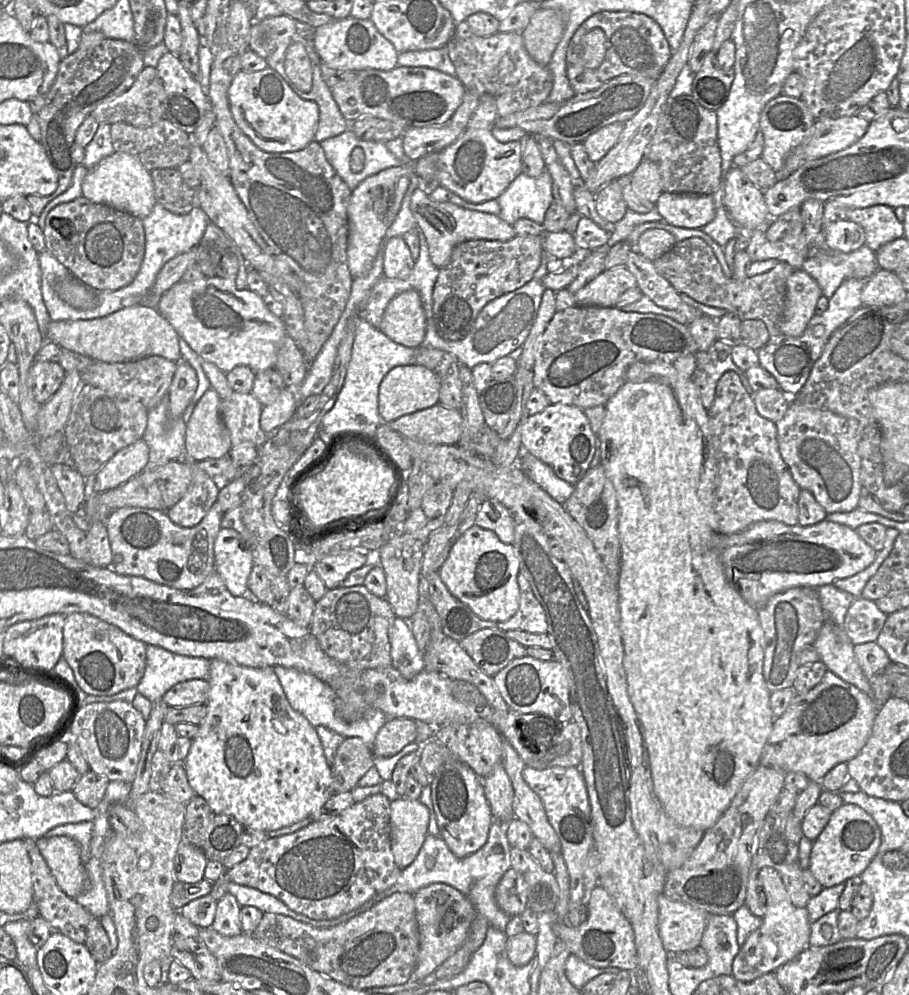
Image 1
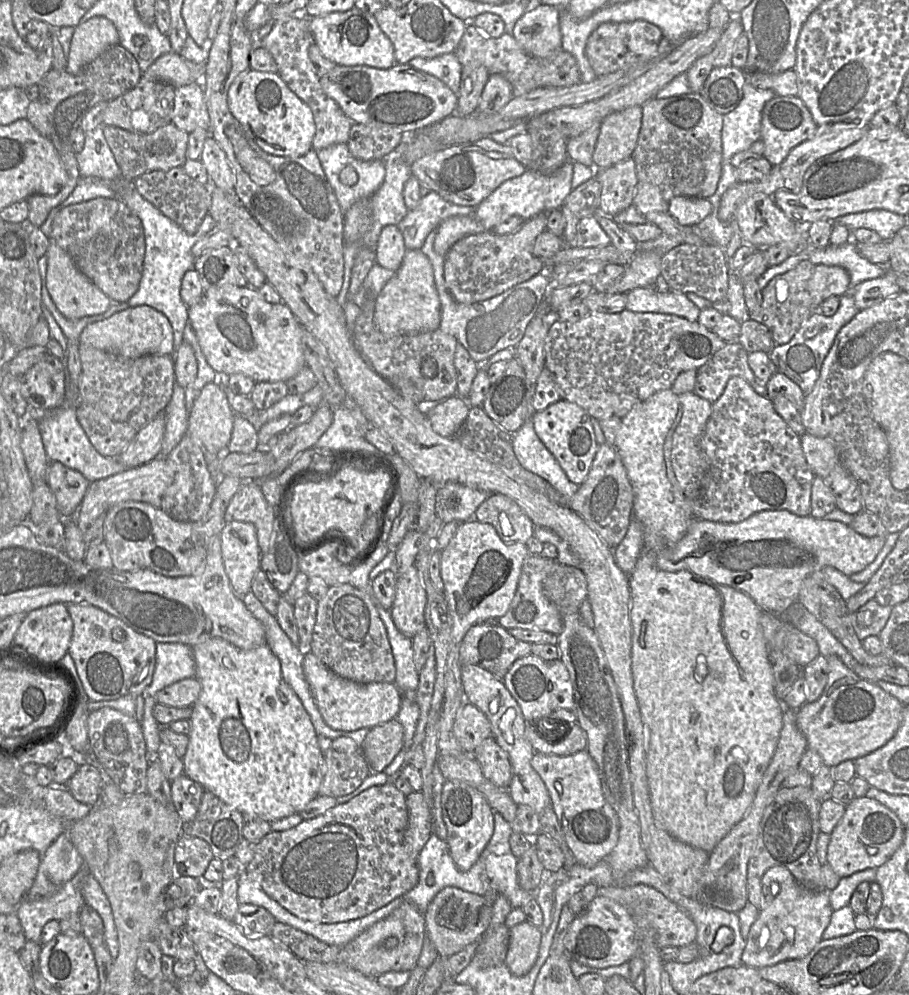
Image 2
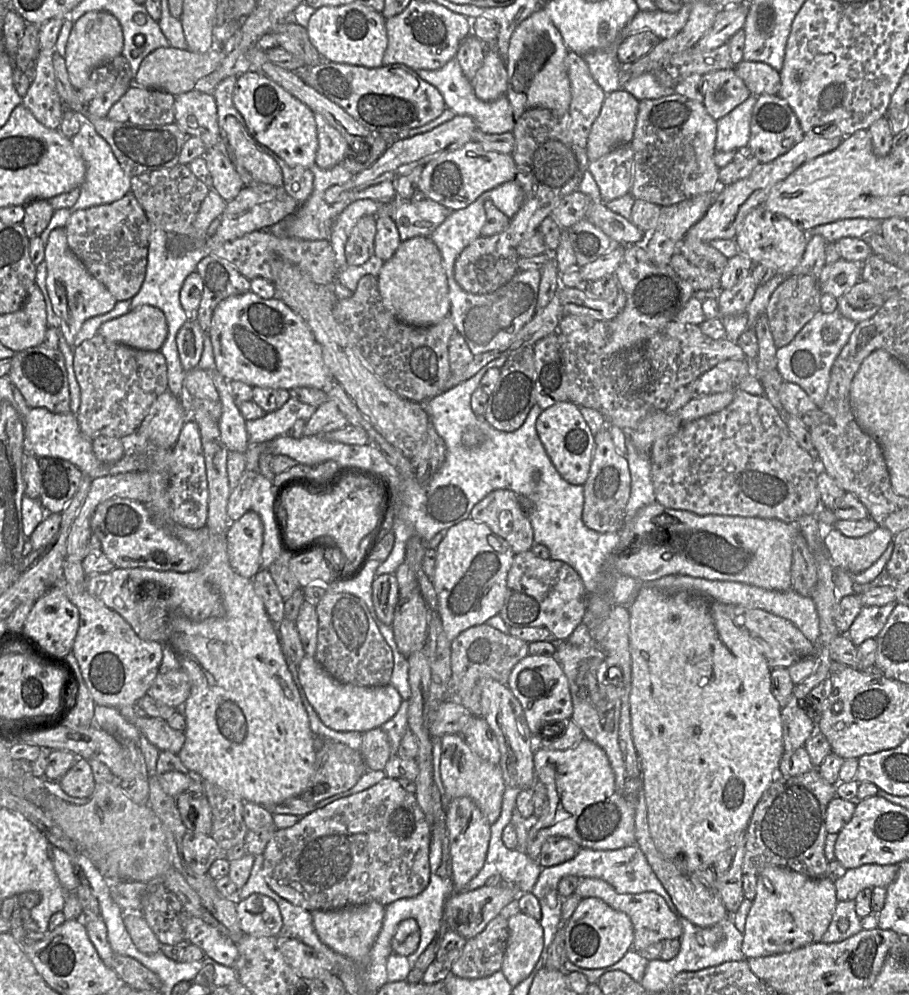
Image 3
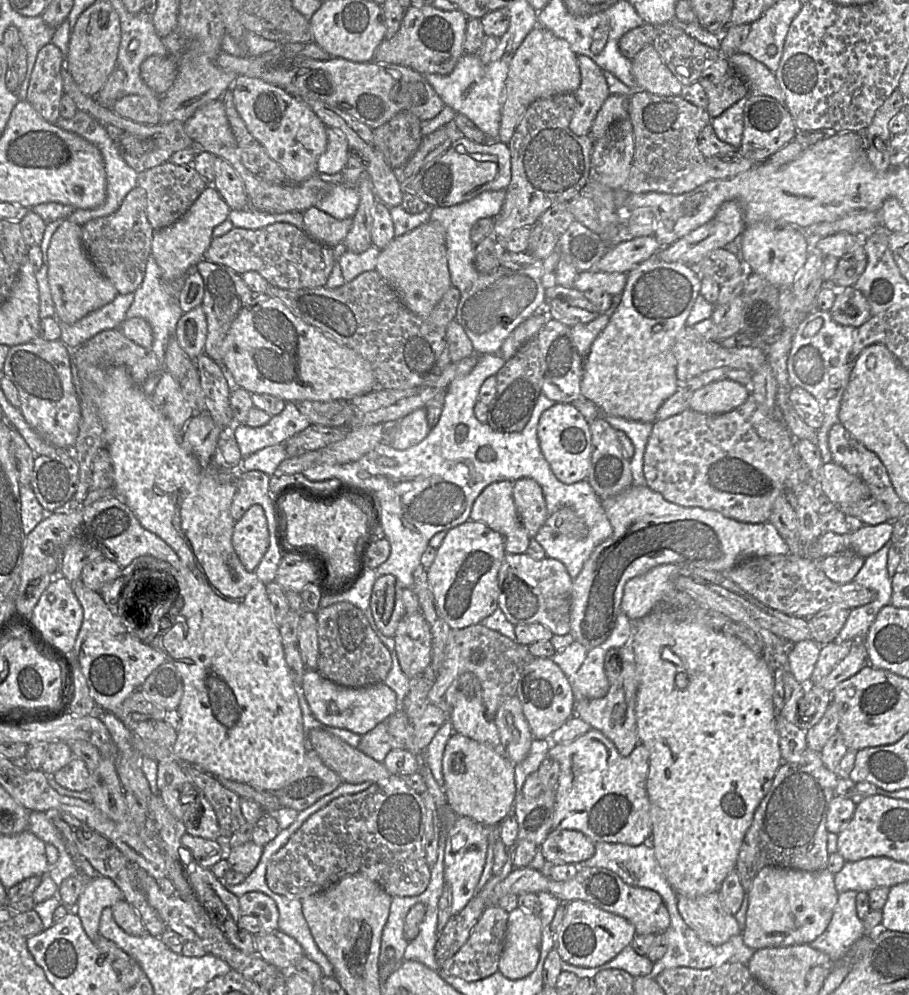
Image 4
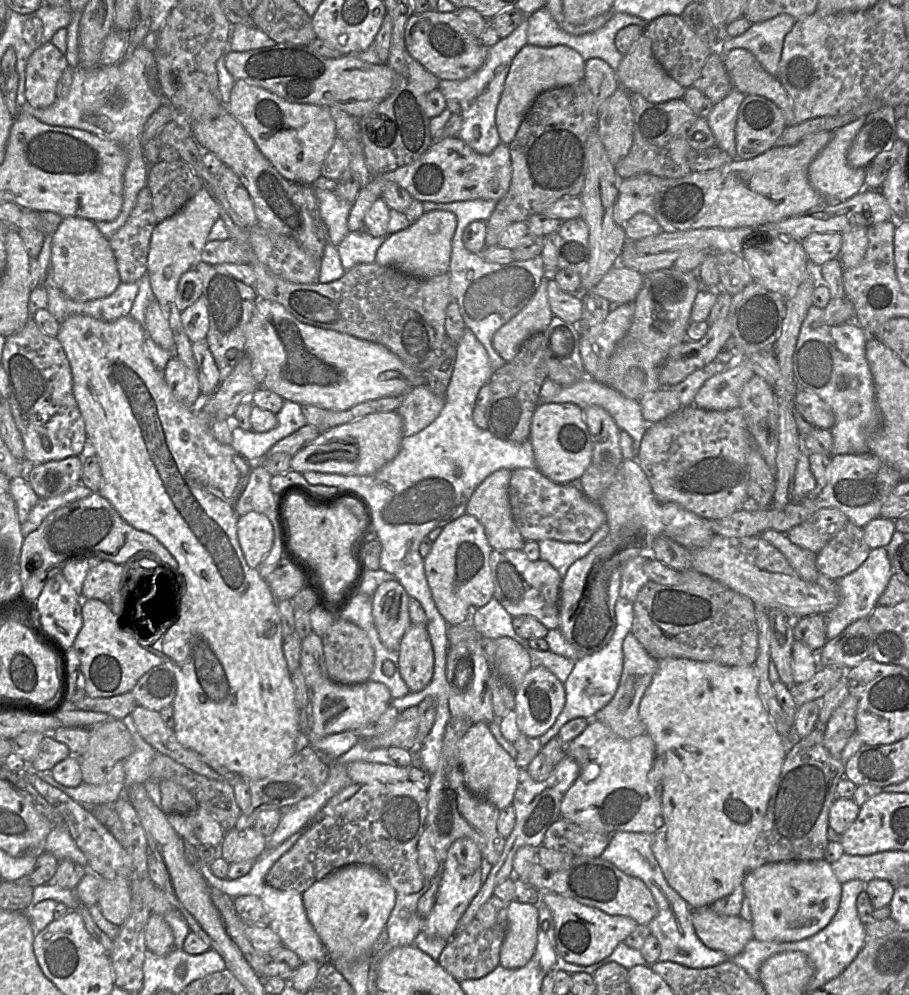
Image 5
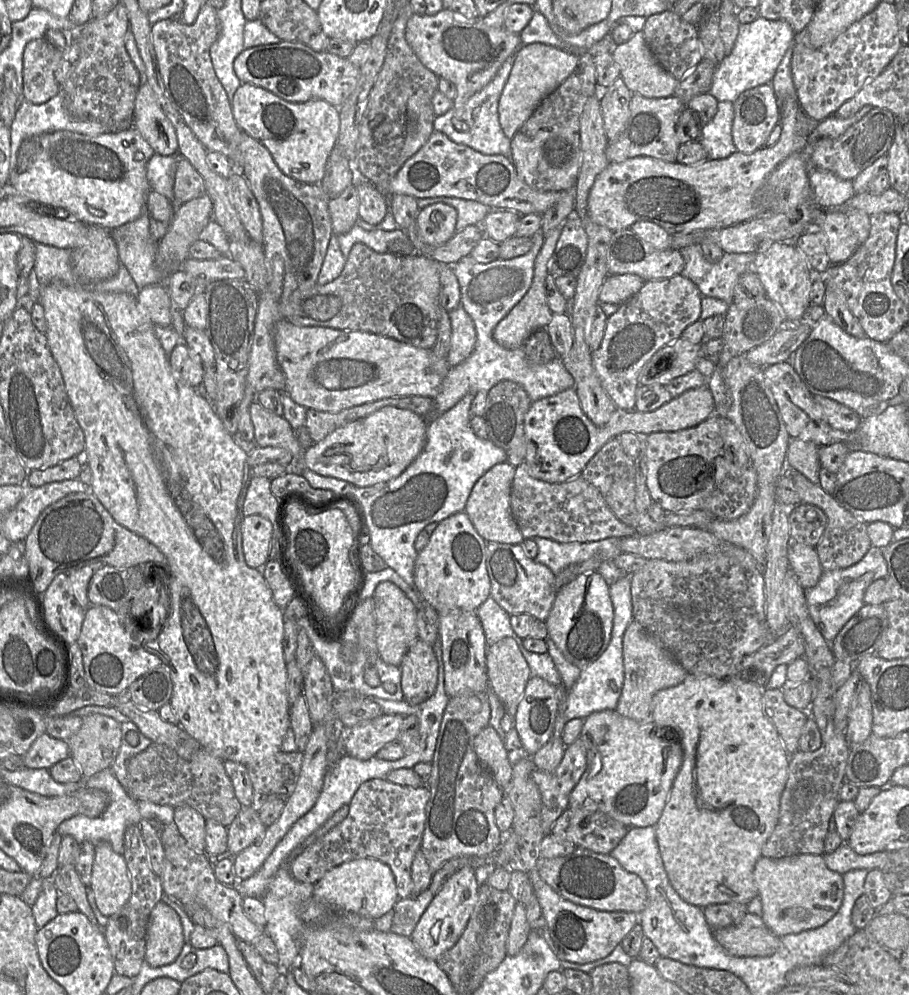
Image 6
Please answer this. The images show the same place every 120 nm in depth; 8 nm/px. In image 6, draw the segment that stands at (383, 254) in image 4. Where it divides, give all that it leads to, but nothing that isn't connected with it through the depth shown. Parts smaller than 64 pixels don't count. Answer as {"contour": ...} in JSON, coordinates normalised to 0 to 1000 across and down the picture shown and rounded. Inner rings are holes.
{"contour":[[[477,204],[460,212],[457,227],[462,240],[482,247],[492,243],[502,233],[503,213],[490,204]]]}

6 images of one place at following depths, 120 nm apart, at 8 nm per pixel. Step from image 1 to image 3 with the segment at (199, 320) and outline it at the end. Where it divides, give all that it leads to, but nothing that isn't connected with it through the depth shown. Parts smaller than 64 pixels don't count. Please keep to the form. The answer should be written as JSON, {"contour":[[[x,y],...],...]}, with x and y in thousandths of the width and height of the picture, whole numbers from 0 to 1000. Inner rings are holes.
{"contour":[[[276,291],[244,302],[237,310],[230,330],[237,369],[251,383],[265,383],[277,389],[319,392],[344,389],[355,392],[365,377],[358,366],[354,350],[336,323],[303,298],[289,301]]]}

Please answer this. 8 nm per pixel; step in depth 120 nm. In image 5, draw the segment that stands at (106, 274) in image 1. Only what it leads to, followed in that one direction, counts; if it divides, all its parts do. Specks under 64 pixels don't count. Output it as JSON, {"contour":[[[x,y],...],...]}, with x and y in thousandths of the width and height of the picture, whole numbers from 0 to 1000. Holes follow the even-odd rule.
{"contour":[[[160,187],[153,192],[150,205],[138,225],[119,239],[133,283],[150,284],[162,273],[165,242],[173,225],[168,214],[166,192]]]}

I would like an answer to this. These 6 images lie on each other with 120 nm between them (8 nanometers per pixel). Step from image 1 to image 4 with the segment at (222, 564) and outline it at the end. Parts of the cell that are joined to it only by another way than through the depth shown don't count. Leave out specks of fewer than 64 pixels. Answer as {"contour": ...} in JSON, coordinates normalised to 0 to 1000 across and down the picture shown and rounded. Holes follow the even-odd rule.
{"contour":[[[278,508],[259,525],[255,537],[256,551],[273,575],[281,575],[296,546],[290,513],[286,508]]]}

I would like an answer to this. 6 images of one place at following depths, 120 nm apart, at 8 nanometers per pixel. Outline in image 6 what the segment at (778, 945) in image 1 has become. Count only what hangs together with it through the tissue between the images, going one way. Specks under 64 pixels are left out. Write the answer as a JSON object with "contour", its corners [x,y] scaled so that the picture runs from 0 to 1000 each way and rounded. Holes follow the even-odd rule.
{"contour":[[[879,858],[857,863],[836,861],[828,882],[838,908],[838,924],[854,941],[898,934],[914,925],[924,914],[928,899],[927,881],[914,875],[905,859]]]}

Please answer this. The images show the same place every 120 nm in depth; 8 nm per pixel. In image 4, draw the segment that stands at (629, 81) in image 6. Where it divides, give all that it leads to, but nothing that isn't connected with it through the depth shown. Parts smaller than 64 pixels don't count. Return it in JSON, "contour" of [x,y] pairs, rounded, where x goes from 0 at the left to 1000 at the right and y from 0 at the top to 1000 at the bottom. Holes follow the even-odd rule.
{"contour":[[[718,44],[694,59],[694,70],[703,89],[725,96],[748,96],[750,84],[730,64]]]}

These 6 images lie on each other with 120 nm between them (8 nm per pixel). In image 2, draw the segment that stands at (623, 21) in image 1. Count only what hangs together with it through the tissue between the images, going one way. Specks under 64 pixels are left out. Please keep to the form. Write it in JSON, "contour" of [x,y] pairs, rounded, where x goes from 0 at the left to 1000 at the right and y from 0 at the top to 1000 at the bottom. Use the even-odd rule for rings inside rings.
{"contour":[[[700,20],[695,22],[664,22],[647,37],[644,54],[657,76],[663,76],[700,64],[712,64],[733,57],[741,48],[722,25]]]}

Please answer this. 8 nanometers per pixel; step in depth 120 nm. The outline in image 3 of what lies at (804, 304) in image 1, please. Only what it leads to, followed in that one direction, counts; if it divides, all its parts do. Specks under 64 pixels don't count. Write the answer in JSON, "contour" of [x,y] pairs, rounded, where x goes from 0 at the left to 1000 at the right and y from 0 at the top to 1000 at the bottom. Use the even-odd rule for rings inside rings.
{"contour":[[[927,259],[909,265],[900,278],[904,295],[913,295],[922,301],[932,294],[947,281],[948,266],[948,263],[933,262]]]}

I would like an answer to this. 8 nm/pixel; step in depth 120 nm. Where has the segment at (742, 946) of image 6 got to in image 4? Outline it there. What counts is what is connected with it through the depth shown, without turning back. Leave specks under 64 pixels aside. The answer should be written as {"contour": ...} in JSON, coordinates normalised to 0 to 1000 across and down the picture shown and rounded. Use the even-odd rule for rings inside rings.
{"contour":[[[791,896],[766,903],[745,898],[746,916],[767,941],[784,951],[791,951],[816,939],[809,921],[794,909]]]}

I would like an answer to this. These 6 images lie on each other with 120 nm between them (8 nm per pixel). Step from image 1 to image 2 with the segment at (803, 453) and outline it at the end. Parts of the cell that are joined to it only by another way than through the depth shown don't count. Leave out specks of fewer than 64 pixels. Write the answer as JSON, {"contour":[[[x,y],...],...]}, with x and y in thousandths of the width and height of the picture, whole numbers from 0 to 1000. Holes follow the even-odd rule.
{"contour":[[[884,435],[881,449],[888,466],[914,490],[920,511],[943,518],[949,514],[949,503],[943,482],[925,467],[916,445],[909,440]]]}

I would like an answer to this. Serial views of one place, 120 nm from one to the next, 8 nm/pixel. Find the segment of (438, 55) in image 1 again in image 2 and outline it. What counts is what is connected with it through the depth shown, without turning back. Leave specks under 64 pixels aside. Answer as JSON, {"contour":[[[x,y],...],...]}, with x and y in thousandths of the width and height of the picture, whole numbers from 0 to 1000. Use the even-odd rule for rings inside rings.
{"contour":[[[491,53],[473,59],[458,57],[449,64],[458,70],[479,76],[504,95],[508,65],[499,53]]]}

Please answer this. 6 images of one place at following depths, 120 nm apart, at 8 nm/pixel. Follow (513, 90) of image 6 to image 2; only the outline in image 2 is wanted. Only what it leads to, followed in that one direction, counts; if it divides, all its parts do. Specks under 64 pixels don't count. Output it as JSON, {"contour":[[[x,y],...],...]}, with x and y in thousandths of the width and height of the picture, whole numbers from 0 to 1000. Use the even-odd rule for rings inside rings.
{"contour":[[[594,4],[568,21],[563,35],[579,53],[591,58],[603,58],[619,51],[616,11],[617,8]]]}

